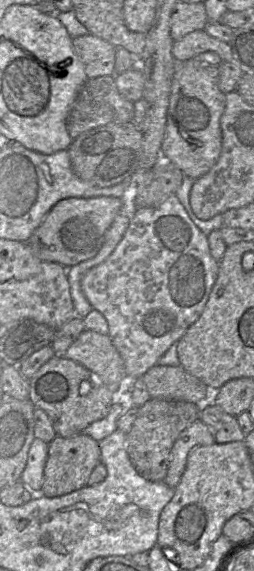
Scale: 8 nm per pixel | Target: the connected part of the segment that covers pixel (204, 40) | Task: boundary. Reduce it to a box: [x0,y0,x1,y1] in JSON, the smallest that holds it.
[172,30,233,62]

